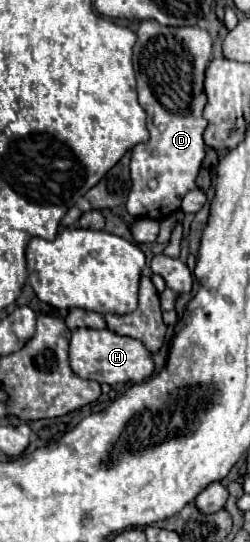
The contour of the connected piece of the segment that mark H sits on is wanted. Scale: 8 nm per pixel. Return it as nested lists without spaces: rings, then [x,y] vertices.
[[[77,329],[73,331],[69,343],[69,361],[71,369],[83,377],[93,379],[97,383],[127,383],[127,381],[143,381],[153,373],[153,359],[145,345],[133,337],[117,335],[109,329]]]

